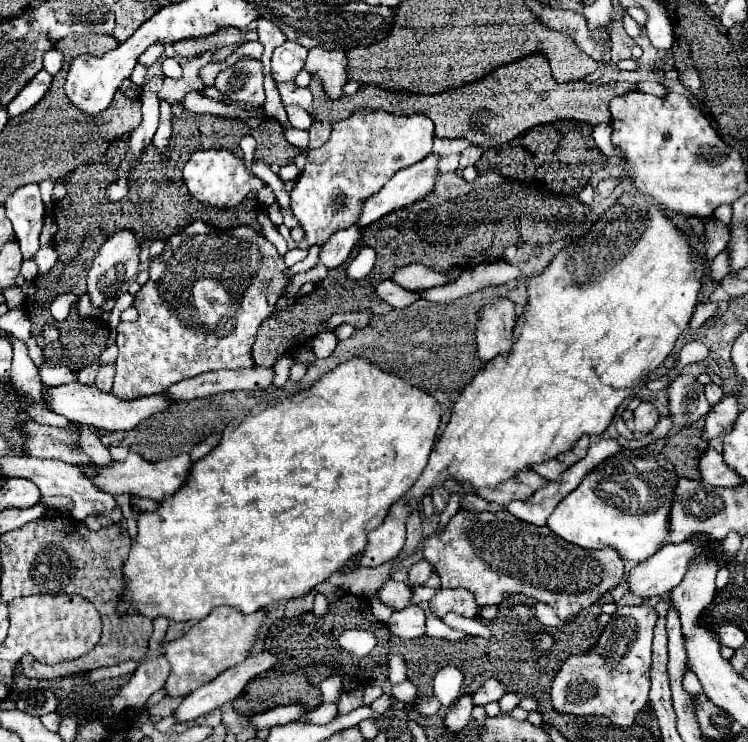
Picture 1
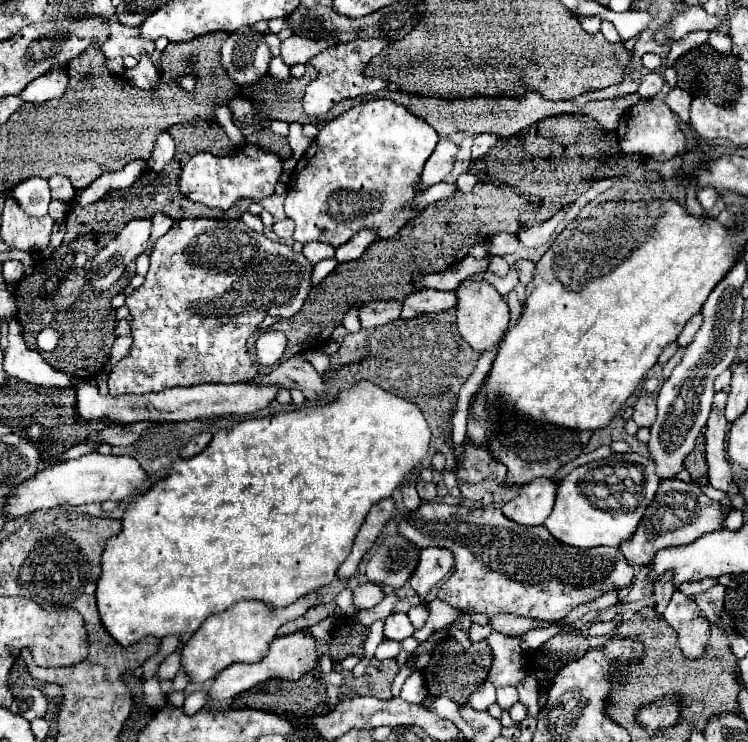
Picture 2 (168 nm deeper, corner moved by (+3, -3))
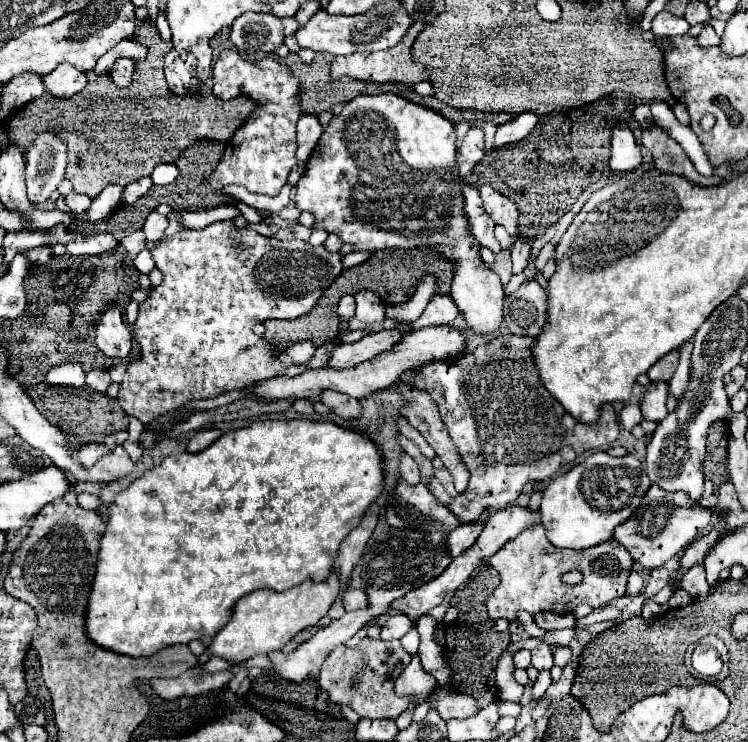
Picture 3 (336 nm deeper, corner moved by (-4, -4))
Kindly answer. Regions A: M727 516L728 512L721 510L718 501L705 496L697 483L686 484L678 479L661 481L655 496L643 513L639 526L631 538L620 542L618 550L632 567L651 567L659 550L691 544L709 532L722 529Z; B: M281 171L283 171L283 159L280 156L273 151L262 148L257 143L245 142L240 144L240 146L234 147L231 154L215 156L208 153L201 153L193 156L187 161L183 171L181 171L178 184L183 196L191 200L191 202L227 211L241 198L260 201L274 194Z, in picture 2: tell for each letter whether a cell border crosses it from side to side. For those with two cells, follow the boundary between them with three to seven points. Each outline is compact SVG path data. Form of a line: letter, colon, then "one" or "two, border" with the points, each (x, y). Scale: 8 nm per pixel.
A: one
B: one

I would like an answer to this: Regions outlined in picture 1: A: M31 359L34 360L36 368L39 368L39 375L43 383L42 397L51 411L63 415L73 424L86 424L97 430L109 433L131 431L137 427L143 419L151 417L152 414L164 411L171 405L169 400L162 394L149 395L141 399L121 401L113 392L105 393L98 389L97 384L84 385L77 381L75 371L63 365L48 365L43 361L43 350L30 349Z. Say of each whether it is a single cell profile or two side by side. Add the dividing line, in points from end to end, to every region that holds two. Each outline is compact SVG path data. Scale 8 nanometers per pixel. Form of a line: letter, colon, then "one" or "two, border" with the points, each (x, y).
A: two, border (76, 381), (73, 380), (56, 386), (43, 386)

